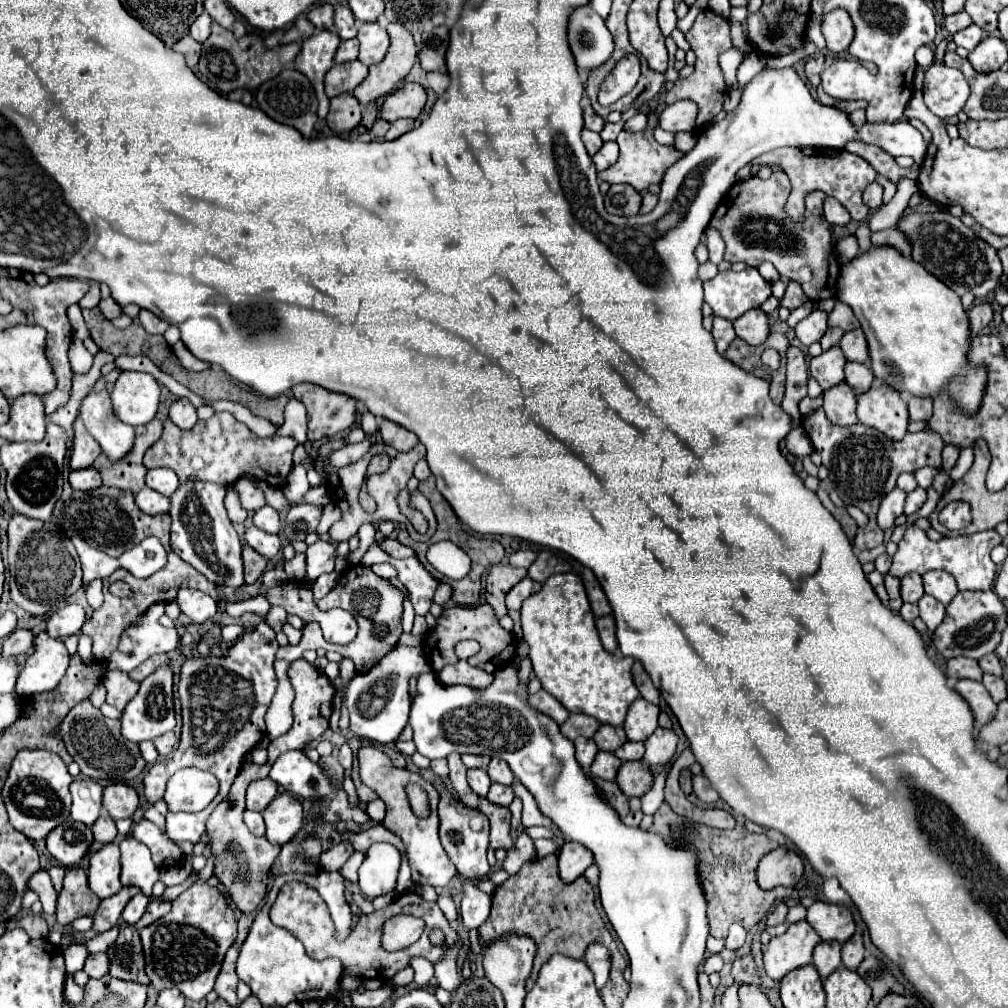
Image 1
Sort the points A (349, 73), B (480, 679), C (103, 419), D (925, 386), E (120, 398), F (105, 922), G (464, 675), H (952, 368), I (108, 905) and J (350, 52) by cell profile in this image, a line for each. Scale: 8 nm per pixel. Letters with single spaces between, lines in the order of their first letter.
A
B G
C
D H
E
F I
J

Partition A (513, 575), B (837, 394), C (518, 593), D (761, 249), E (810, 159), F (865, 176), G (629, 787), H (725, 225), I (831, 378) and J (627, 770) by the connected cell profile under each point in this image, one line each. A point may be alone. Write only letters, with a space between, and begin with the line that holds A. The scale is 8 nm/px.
A
B
C
D H
E F
G J
I

